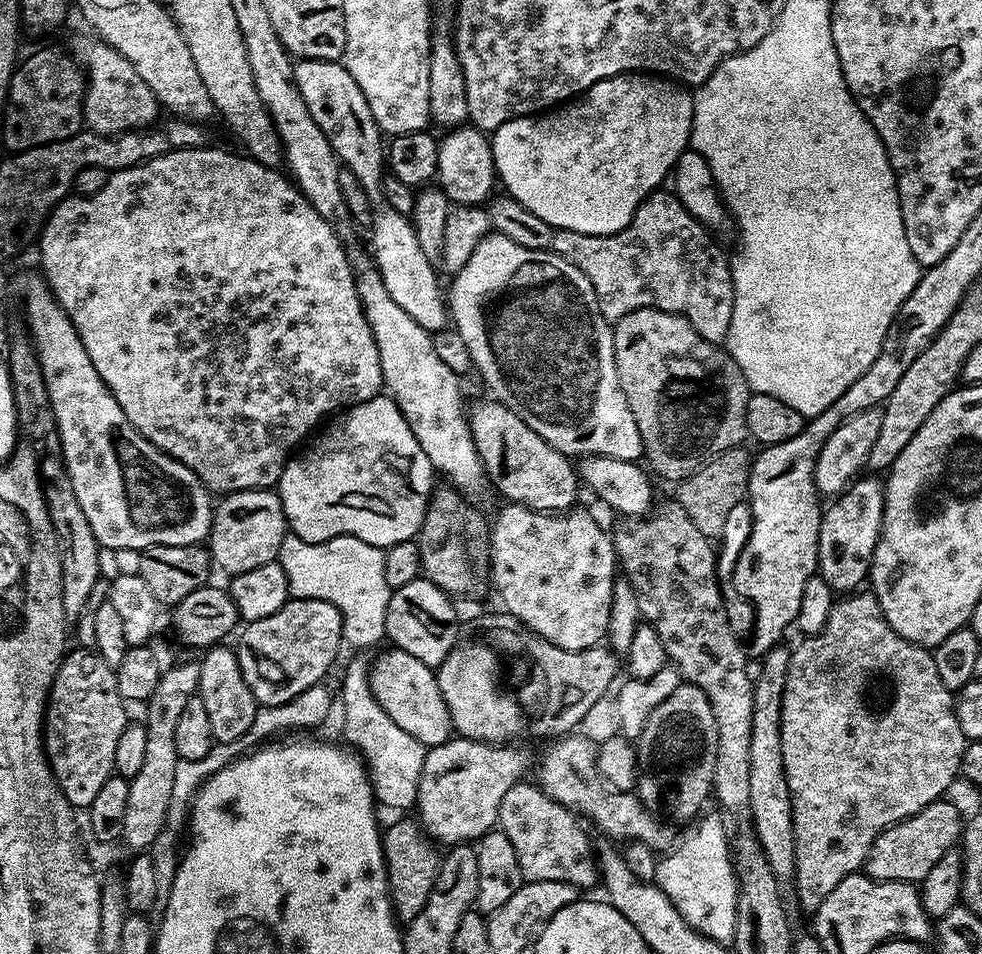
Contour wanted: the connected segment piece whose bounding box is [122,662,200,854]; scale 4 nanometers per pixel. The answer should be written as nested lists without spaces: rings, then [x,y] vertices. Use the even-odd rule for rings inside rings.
[[[199,663],[165,667],[158,682],[158,690],[154,690],[154,694],[146,702],[148,713],[142,719],[146,734],[146,754],[143,755],[143,763],[138,772],[128,780],[126,814],[122,818],[122,844],[133,848],[133,853],[140,854],[151,849],[152,843],[168,823],[170,798],[174,794],[174,769],[181,759],[178,745],[174,742],[174,733],[178,730],[178,722],[182,718],[186,702],[197,695],[199,686]]]

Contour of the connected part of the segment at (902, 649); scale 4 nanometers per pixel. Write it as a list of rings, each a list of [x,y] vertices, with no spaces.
[[[857,590],[837,599],[823,630],[813,636],[804,636],[801,641],[797,648],[791,649],[786,690],[782,694],[782,766],[786,770],[786,782],[790,786],[796,839],[794,900],[797,900],[808,914],[814,914],[818,906],[822,906],[826,894],[830,894],[830,890],[834,890],[834,886],[838,886],[842,878],[855,876],[863,869],[864,860],[870,854],[870,846],[880,832],[889,828],[891,824],[897,824],[899,820],[918,814],[925,806],[933,804],[947,793],[944,791],[961,775],[960,763],[963,762],[966,739],[962,726],[959,725],[954,694],[946,686],[942,686],[942,678],[938,678],[931,651],[921,644],[902,638],[892,629],[890,622],[886,622],[875,592]]]

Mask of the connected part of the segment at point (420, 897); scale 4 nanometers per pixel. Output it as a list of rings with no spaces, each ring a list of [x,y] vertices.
[[[415,819],[394,821],[389,828],[383,829],[382,839],[388,889],[392,895],[392,910],[397,921],[407,922],[419,914],[422,906],[426,906],[432,887],[436,885],[442,856],[439,851],[436,853],[437,845]]]

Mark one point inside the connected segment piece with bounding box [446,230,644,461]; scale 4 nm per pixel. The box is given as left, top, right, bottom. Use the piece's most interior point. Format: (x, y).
(530, 320)

